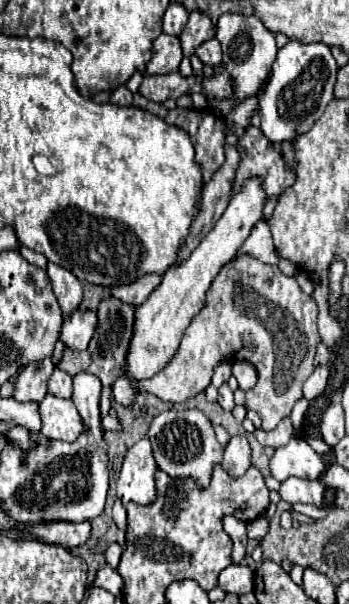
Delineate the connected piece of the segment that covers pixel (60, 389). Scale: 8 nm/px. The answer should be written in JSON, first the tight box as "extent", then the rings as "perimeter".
{"extent":[47,368,71,398],"perimeter":[[[55,368],[55,372],[49,378],[47,392],[57,398],[71,398],[71,376],[67,372]]]}

